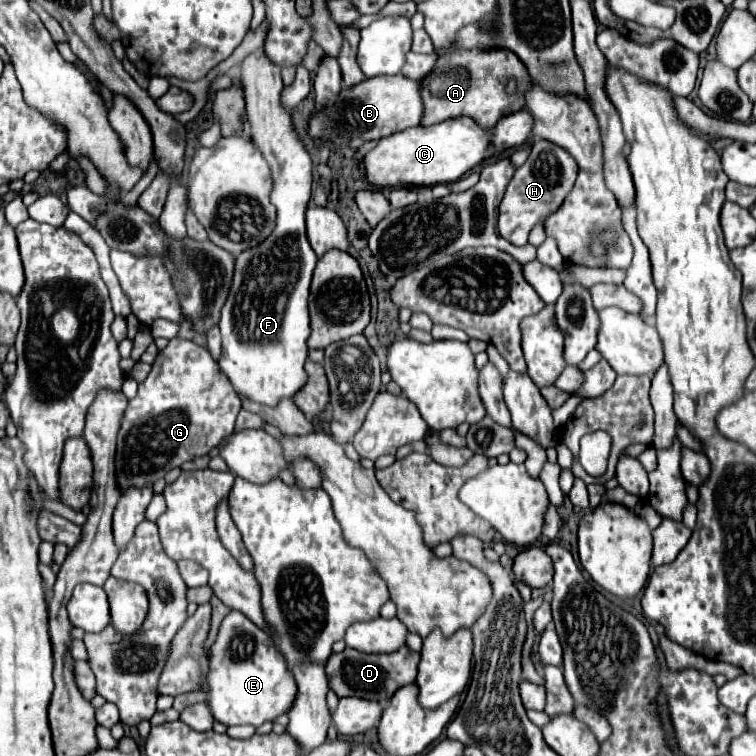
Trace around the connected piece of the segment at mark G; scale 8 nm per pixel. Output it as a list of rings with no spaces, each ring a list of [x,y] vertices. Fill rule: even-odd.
[[[173,337],[169,345],[157,353],[151,365],[151,373],[143,383],[139,383],[137,397],[129,401],[129,407],[123,415],[115,457],[117,483],[121,491],[125,491],[131,485],[143,487],[149,481],[153,483],[161,479],[169,469],[181,467],[185,461],[191,461],[193,457],[207,455],[215,445],[221,443],[221,439],[233,433],[239,409],[241,399],[237,397],[235,389],[221,373],[217,361],[209,355],[209,351],[191,341],[183,341],[183,337]]]

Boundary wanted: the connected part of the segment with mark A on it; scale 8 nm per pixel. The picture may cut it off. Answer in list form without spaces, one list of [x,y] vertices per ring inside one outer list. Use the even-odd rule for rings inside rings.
[[[495,47],[495,49],[459,49],[451,51],[447,55],[441,55],[437,59],[435,71],[429,73],[429,77],[423,79],[421,83],[421,93],[423,93],[423,121],[421,125],[433,125],[451,117],[461,117],[467,115],[483,129],[493,129],[493,125],[509,113],[515,113],[523,109],[525,101],[523,95],[513,95],[509,97],[505,93],[505,85],[509,77],[521,79],[521,83],[529,83],[529,73],[527,67],[519,61],[519,57],[513,51]]]

